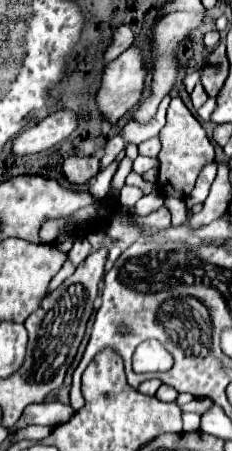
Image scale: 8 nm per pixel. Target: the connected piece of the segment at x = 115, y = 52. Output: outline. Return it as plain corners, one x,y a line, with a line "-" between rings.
120,25
116,31
114,31
114,37
112,37
112,43
108,47
108,51
104,53
104,59
106,61
112,61
114,57
122,55
130,45
134,43
134,33
128,25

